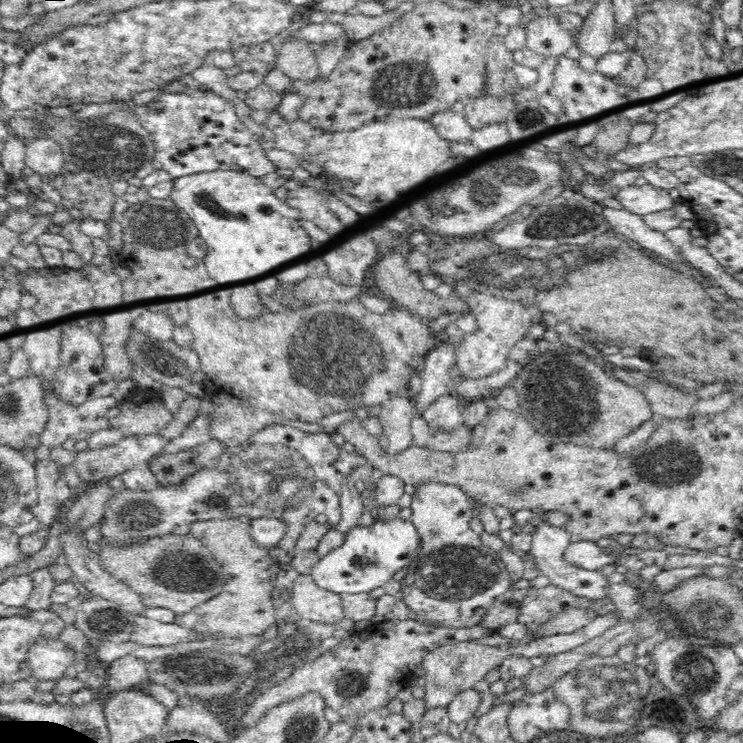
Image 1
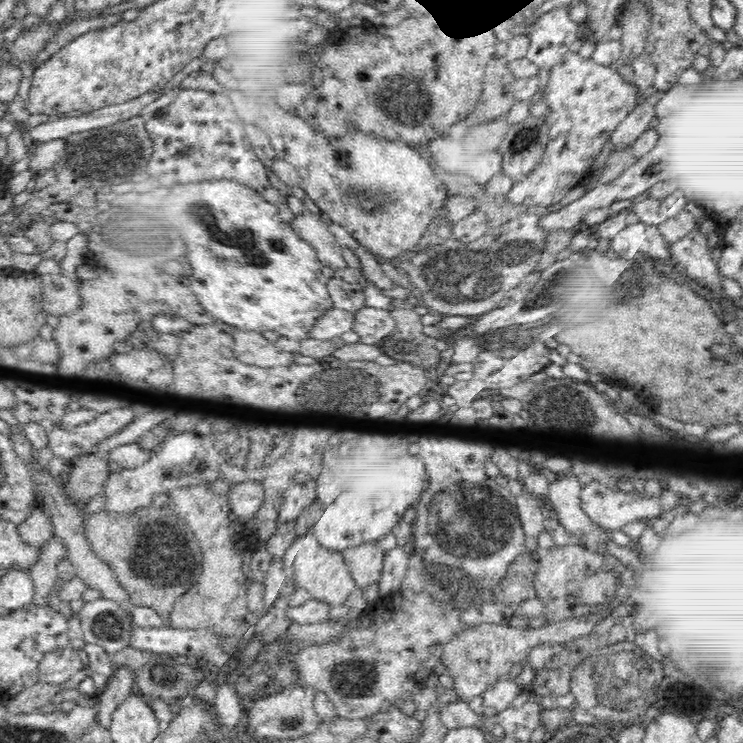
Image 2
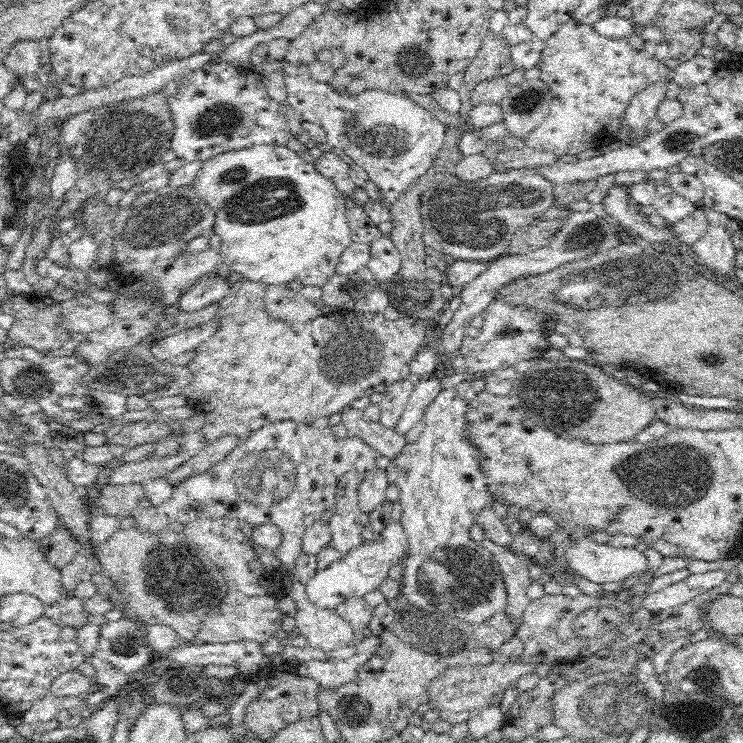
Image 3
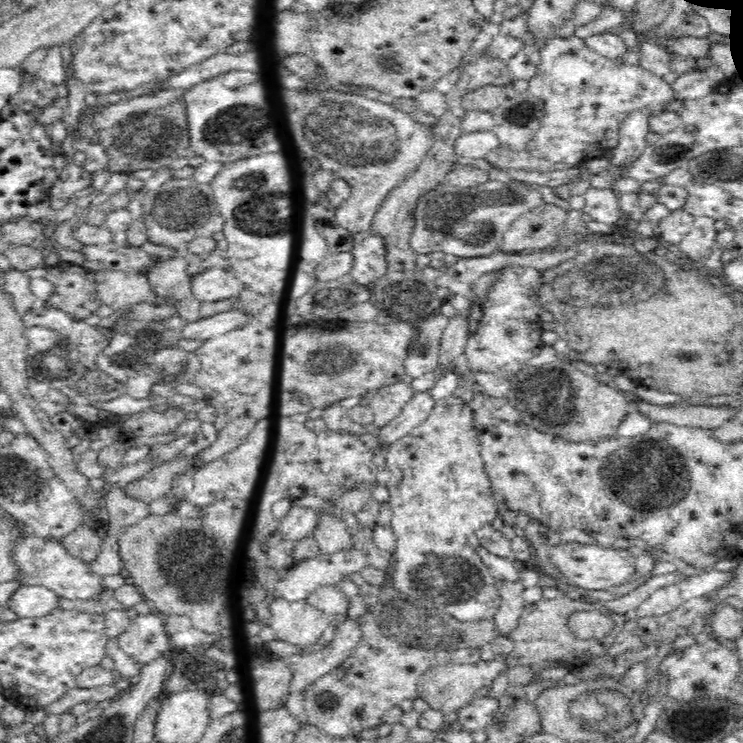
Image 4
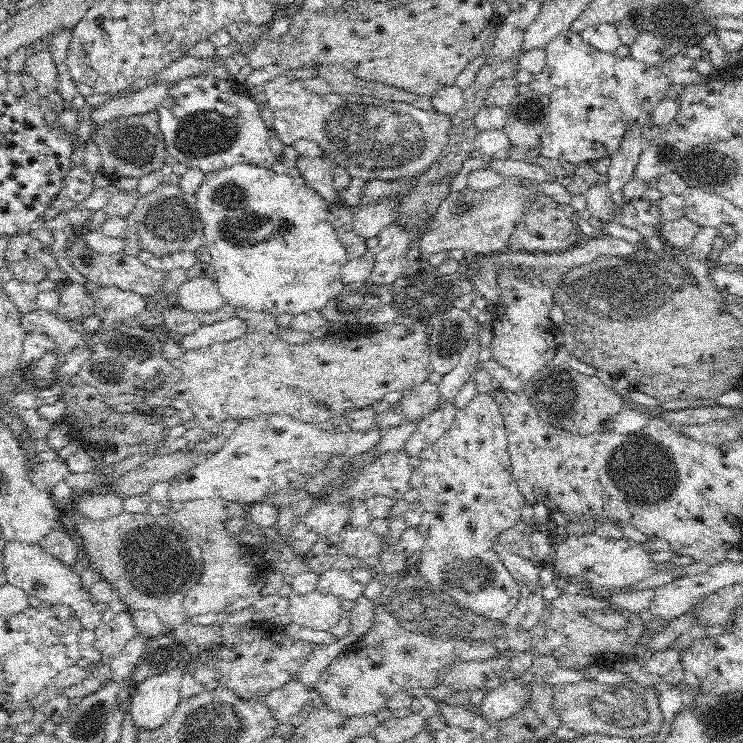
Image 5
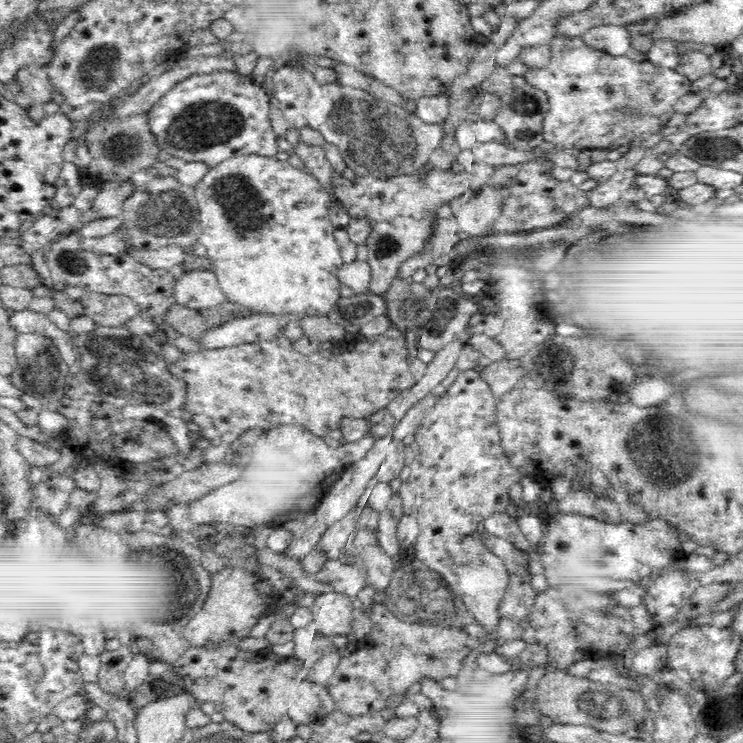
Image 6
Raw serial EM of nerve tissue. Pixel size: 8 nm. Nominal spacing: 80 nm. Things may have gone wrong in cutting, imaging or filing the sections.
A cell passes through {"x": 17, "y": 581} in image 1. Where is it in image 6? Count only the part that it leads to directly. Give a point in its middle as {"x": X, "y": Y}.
{"x": 0, "y": 625}

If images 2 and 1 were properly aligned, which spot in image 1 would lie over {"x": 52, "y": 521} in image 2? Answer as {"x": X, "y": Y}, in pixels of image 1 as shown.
{"x": 60, "y": 535}

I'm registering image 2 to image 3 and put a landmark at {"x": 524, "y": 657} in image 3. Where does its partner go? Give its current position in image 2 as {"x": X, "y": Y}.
{"x": 541, "y": 621}

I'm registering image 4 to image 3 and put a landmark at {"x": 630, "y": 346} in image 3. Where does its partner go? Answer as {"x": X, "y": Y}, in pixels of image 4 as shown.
{"x": 607, "y": 343}

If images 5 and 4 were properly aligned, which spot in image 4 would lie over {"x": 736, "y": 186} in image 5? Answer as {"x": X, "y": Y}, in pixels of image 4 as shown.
{"x": 742, "y": 183}

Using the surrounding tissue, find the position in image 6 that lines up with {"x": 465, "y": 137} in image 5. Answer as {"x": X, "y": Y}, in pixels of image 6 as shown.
{"x": 447, "y": 151}

